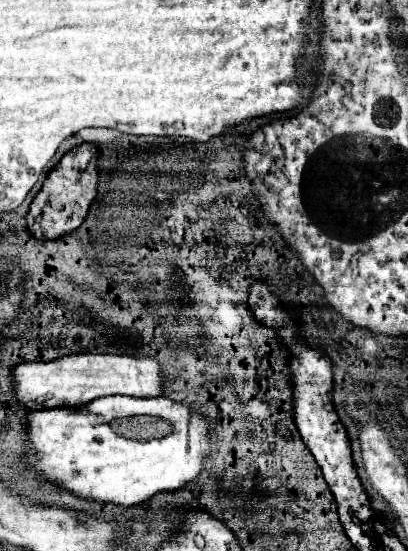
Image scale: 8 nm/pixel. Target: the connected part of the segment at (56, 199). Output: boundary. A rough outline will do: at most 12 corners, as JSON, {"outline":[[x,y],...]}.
{"outline":[[98,144],[72,148],[26,216],[42,240],[74,232],[98,194]]}

